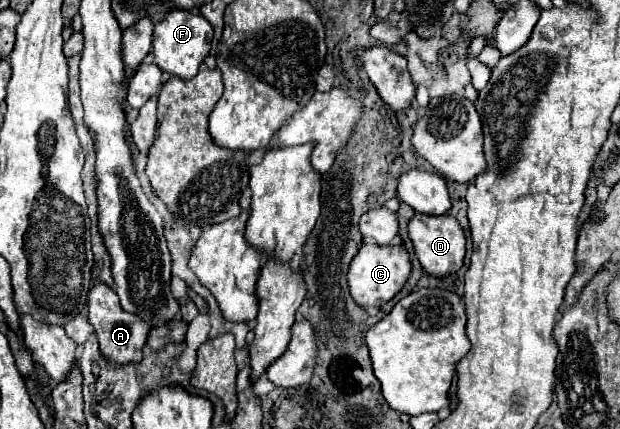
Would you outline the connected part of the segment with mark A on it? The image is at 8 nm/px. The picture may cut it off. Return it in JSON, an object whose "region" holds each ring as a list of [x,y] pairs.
{"region":[[[106,284],[92,286],[92,290],[88,294],[88,308],[90,308],[88,320],[94,326],[102,356],[106,356],[106,360],[120,364],[120,366],[122,364],[138,364],[142,360],[142,348],[146,344],[150,328],[146,328],[146,324],[142,324],[142,320],[138,320],[138,316],[124,312],[118,302],[116,292],[112,288],[106,288]]]}

